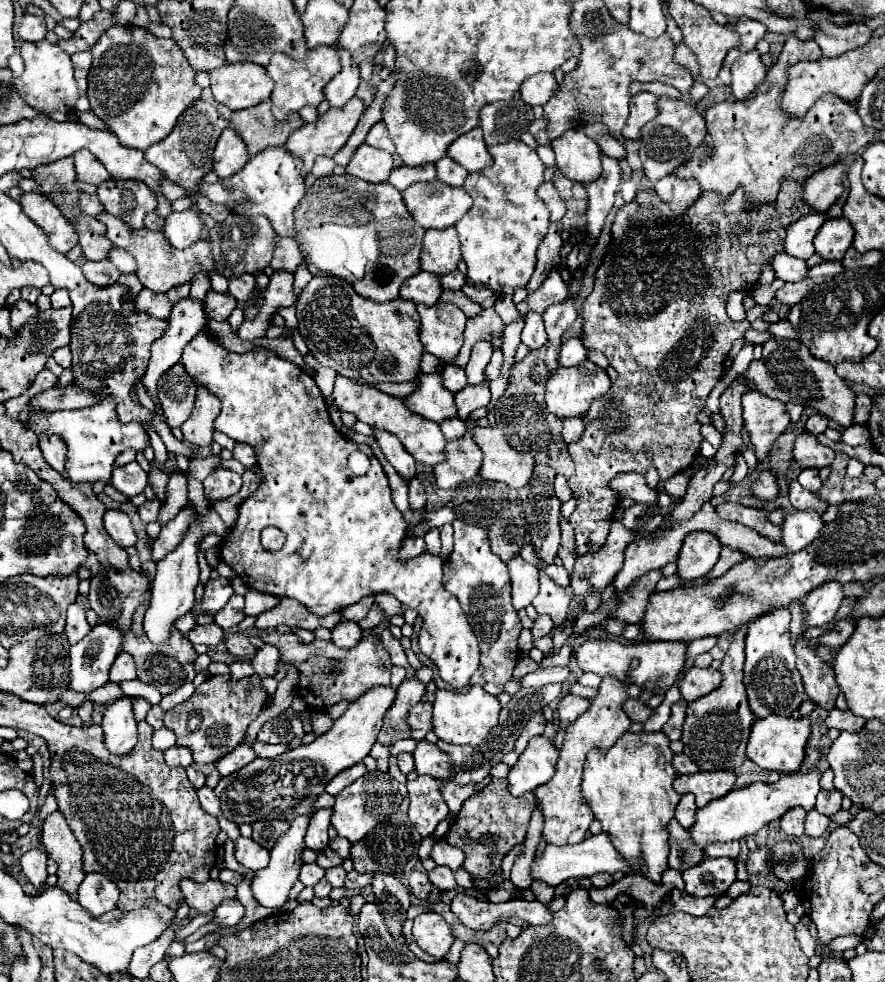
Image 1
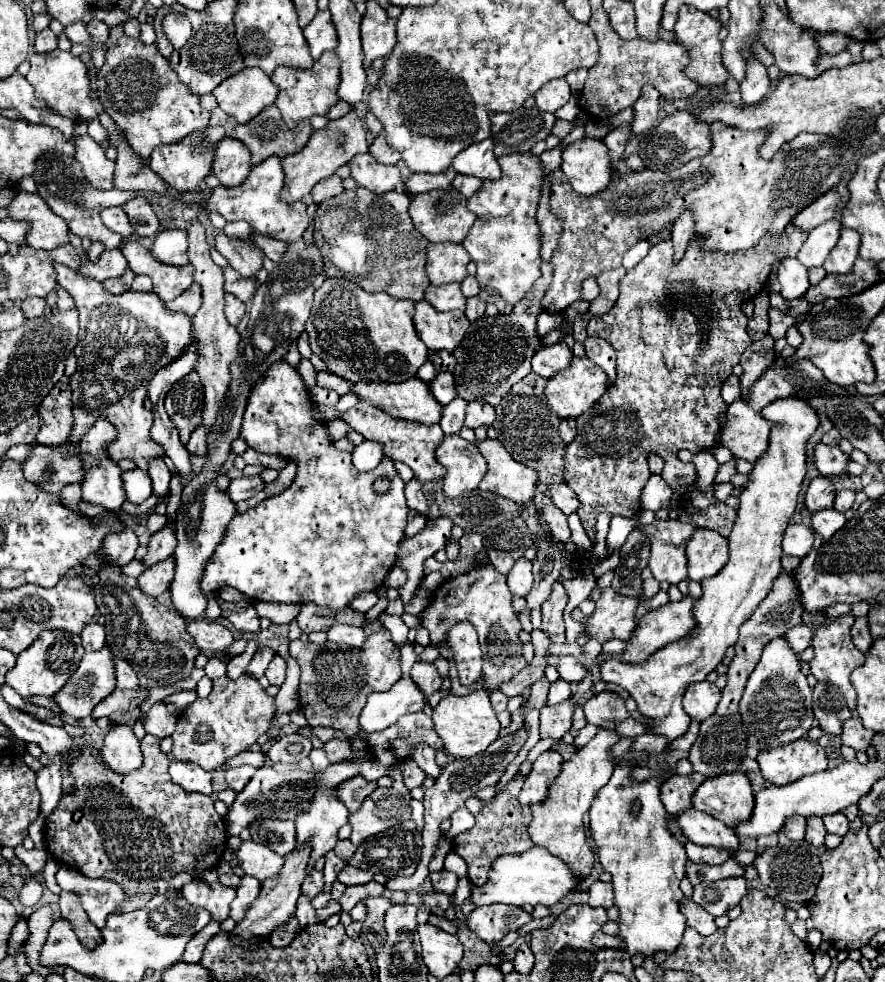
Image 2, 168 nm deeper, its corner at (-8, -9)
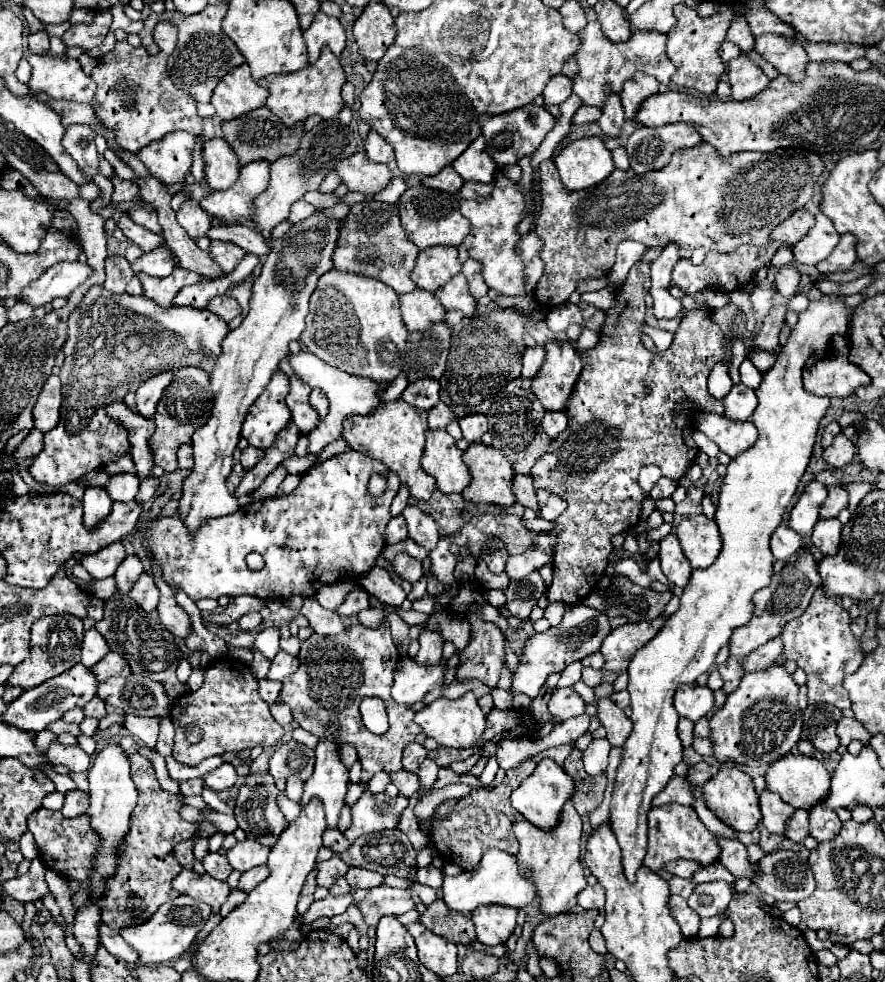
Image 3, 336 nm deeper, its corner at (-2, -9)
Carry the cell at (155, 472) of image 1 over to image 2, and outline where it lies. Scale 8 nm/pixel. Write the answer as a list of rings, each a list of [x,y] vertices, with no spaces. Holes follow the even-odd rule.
[[[154,458],[150,462],[148,474],[152,478],[152,490],[156,496],[166,496],[168,494],[168,482],[170,482],[170,470],[164,464],[162,458]]]

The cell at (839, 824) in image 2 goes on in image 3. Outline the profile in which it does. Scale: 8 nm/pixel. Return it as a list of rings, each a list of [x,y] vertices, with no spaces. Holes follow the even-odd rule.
[[[816,806],[814,810],[810,810],[810,836],[816,838],[818,842],[834,838],[840,828],[842,822],[834,810],[824,806]]]

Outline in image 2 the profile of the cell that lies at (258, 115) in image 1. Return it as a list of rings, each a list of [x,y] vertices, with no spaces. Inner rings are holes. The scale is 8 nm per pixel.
[[[276,106],[262,110],[256,118],[236,126],[236,138],[244,142],[252,154],[252,164],[264,162],[268,156],[290,156],[302,150],[312,134],[310,122],[298,124],[298,132],[290,130]]]

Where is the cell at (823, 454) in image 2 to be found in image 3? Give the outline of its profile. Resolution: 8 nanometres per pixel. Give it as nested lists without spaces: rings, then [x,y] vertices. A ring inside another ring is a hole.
[[[838,434],[834,438],[834,442],[824,450],[824,460],[832,466],[832,468],[844,468],[846,464],[852,462],[852,458],[856,456],[856,446],[852,440],[848,440],[844,434]]]

